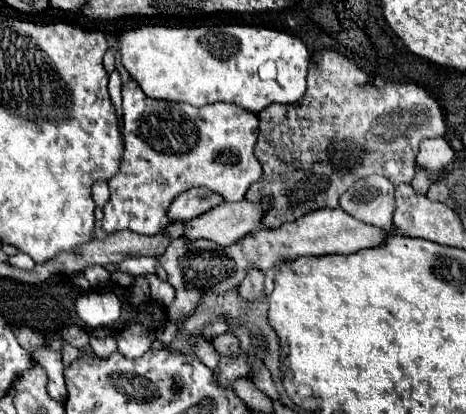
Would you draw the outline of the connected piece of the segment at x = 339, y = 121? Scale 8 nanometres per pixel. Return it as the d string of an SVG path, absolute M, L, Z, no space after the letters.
M321 50L311 58L307 74L307 92L295 106L267 106L259 112L259 142L255 156L261 160L263 178L249 186L245 198L261 202L265 196L271 198L271 206L263 216L263 228L279 228L285 222L295 222L303 214L317 208L337 208L341 194L355 184L359 178L379 174L397 184L411 184L415 176L415 156L419 144L425 138L443 137L447 125L443 109L437 98L415 82L398 83L385 80L359 70L349 58L333 50Z

